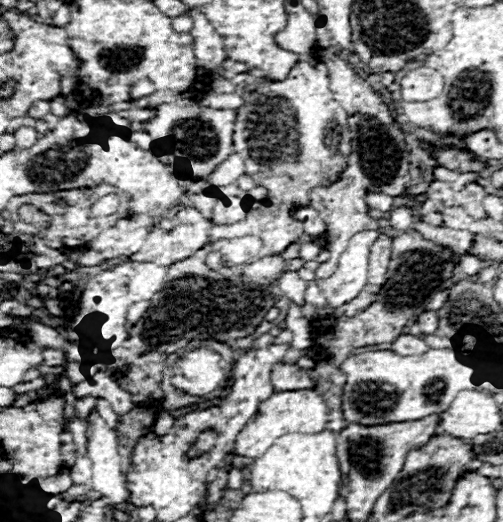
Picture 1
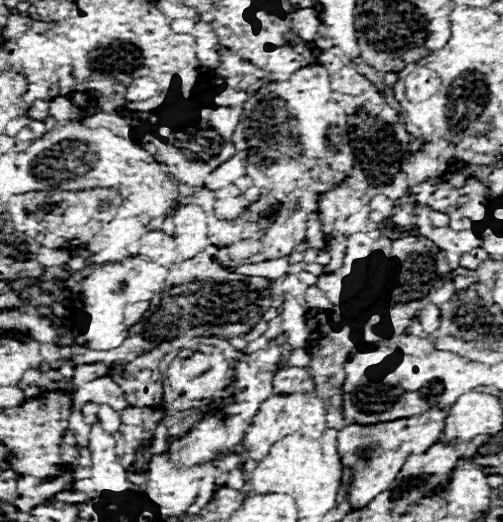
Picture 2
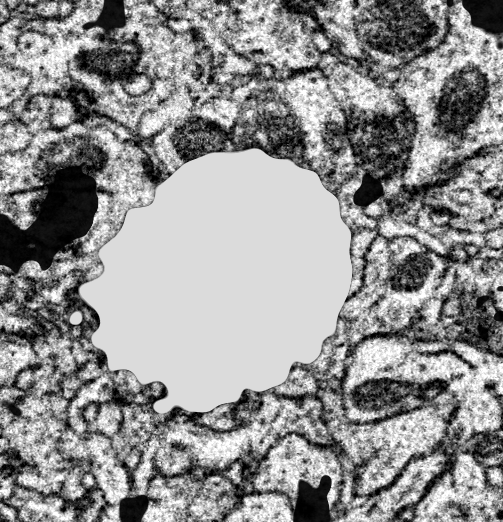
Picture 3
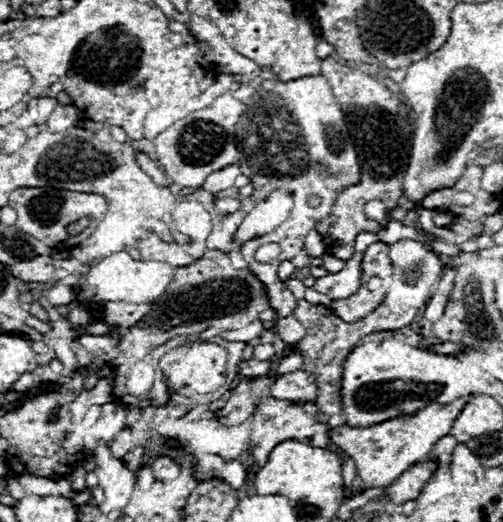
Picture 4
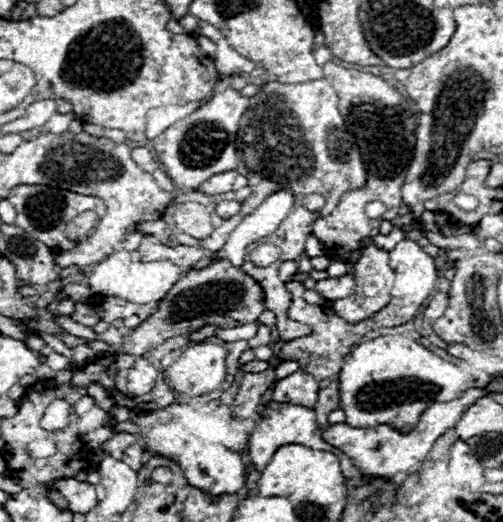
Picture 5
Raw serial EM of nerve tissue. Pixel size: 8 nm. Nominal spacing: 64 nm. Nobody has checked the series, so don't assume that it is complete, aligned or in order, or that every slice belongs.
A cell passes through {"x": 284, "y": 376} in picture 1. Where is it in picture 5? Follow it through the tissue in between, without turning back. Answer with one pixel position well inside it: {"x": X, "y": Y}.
{"x": 297, "y": 389}

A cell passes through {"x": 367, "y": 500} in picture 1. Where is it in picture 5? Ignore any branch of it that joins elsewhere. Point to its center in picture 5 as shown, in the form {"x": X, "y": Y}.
{"x": 382, "y": 451}

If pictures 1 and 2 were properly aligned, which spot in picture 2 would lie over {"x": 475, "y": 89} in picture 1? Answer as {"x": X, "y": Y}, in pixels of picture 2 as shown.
{"x": 475, "y": 89}

